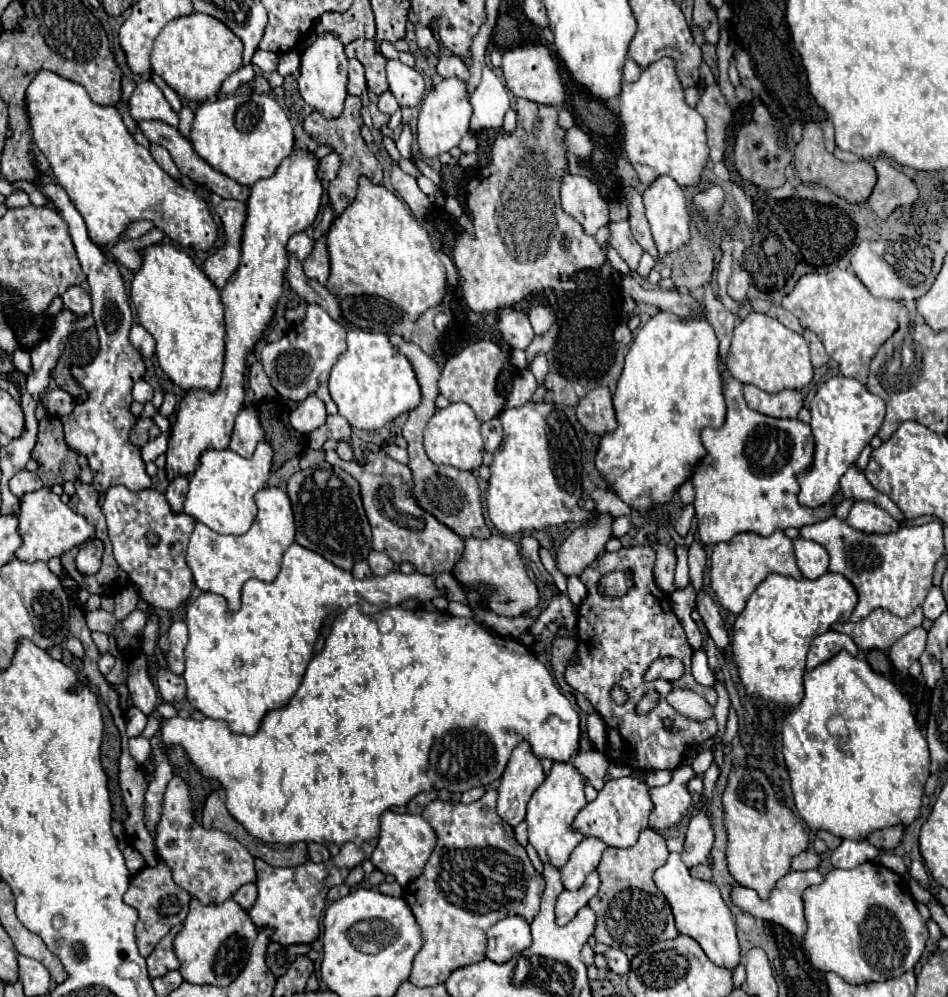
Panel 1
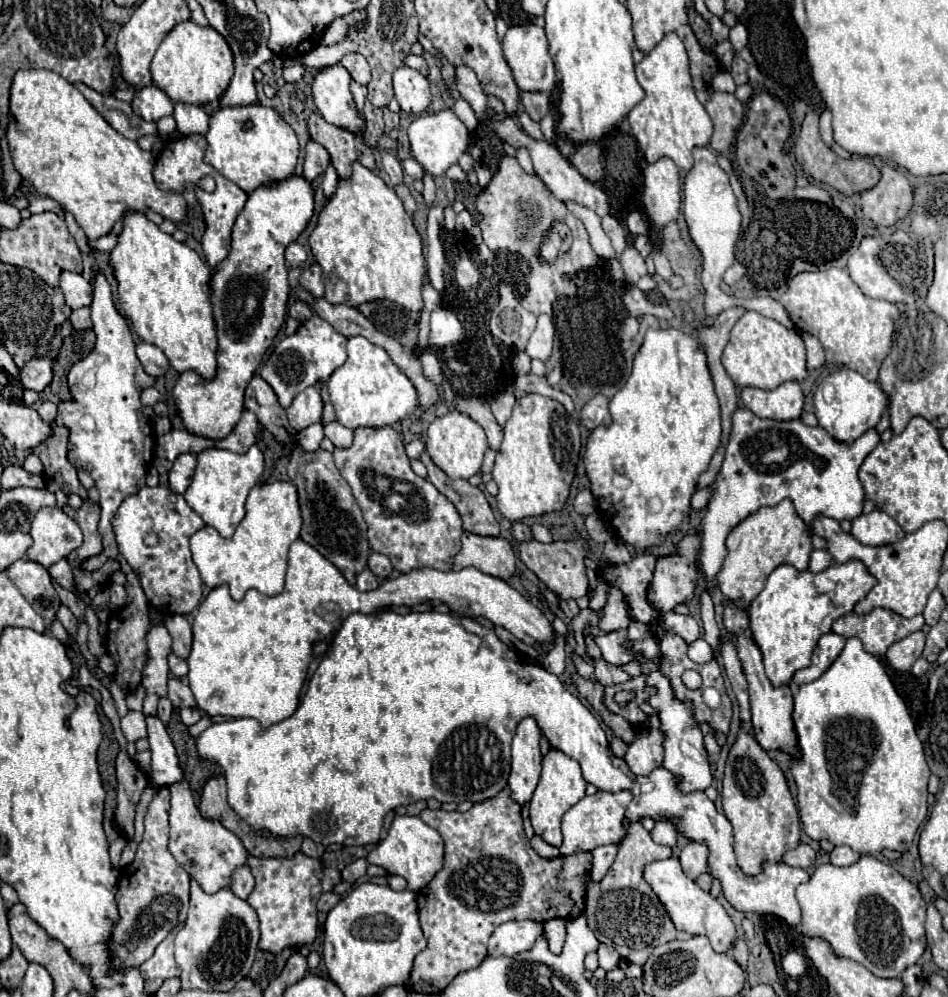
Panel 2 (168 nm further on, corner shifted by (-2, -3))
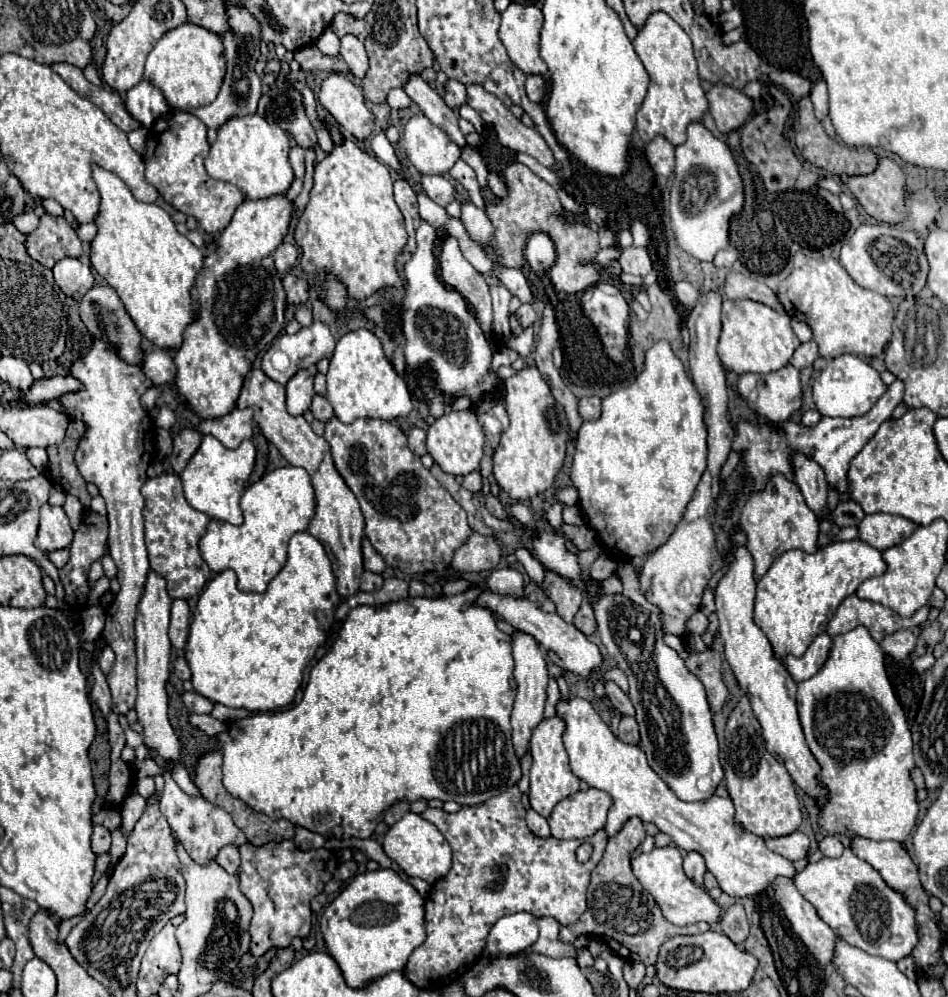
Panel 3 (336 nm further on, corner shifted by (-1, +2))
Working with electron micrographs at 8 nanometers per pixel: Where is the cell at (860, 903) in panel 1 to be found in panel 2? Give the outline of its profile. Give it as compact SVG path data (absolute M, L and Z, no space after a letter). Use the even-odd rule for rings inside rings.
M870 855L860 857L850 867L834 867L834 865L818 865L812 873L810 881L796 889L796 899L802 909L800 933L812 939L824 939L836 955L852 959L864 965L876 977L902 977L904 969L916 965L926 949L924 935L924 917L928 903L922 899L918 887L900 875L892 865L874 859Z

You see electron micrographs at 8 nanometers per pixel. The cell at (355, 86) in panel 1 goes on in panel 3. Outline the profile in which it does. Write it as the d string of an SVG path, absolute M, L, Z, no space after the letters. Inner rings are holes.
M347 34L341 38L341 58L347 62L349 70L357 76L363 78L367 68L369 68L369 60L363 48L363 42L359 42L359 38L355 38L353 34Z

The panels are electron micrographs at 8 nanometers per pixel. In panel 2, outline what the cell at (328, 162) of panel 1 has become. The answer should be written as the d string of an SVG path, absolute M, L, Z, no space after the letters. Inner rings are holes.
M310 141L306 145L306 159L304 159L304 179L314 181L318 175L322 175L326 171L326 167L330 165L330 155L328 151L324 151L324 147L320 147L318 143Z

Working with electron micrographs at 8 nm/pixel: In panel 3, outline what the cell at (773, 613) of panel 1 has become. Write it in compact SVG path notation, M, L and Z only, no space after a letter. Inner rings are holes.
M855 538L849 542L829 542L813 554L789 550L775 558L767 574L757 582L755 624L767 634L777 658L787 654L803 656L813 638L827 630L837 606L867 578L887 570L881 550Z

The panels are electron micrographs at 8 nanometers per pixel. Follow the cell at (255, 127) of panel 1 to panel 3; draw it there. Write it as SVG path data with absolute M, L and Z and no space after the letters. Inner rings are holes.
M251 114L245 118L231 118L217 130L217 140L205 160L207 174L215 180L237 186L245 198L259 200L275 194L285 194L293 182L293 168L287 160L289 136L265 118Z

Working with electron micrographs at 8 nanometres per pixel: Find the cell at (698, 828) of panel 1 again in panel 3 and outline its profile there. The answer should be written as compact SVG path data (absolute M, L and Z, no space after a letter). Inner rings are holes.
M689 852L689 854L685 856L685 860L683 860L683 870L685 870L685 874L687 874L697 886L705 888L705 886L703 886L703 876L705 876L707 868L705 868L705 860L703 860L703 856L701 856L699 852Z

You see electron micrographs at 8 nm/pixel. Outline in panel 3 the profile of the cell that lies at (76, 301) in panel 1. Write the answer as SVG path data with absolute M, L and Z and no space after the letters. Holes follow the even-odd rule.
M63 258L53 266L57 286L71 298L81 300L83 294L95 284L91 268L81 264L77 258Z

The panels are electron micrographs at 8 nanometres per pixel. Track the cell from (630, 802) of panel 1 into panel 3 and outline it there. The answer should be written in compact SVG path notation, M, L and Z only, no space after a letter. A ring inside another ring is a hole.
M579 790L561 800L549 814L547 822L551 826L551 836L563 840L593 836L599 828L605 828L609 808L611 796L603 790Z

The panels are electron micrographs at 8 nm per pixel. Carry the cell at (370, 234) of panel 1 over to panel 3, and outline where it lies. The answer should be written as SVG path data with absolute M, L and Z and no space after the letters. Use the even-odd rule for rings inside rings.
M343 138L341 144L333 144L333 150L323 160L315 162L313 180L309 202L295 228L295 242L301 248L301 268L315 276L315 286L321 282L321 272L333 272L347 284L349 296L357 302L363 302L387 286L401 288L399 272L395 270L395 258L407 242L407 232L403 214L393 200L393 180L389 176L389 168L375 156L369 156L365 150L361 150L353 140Z

